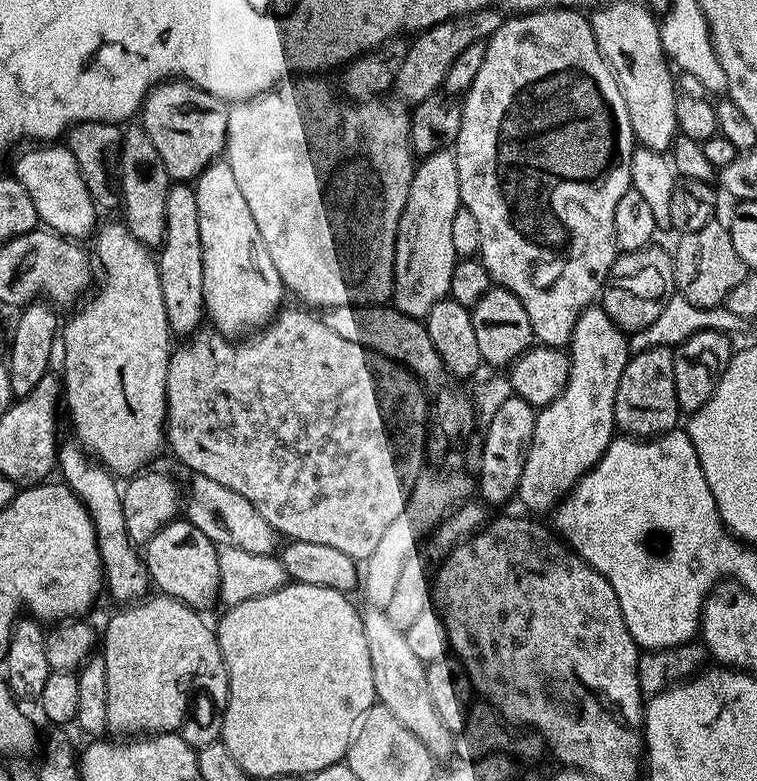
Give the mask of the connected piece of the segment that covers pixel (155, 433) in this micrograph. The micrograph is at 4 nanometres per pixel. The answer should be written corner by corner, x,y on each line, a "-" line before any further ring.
123,222
101,223
94,233
95,240
94,260
98,265
99,280
101,276
100,285
98,280
96,293
94,288
91,295
71,313
73,316
62,324
62,400
65,405
68,403
68,416
72,419
72,428
77,436
75,439
80,447
103,464
113,476
131,478
147,469
156,451
166,444
166,374
174,337
168,330
166,306
162,306
157,257
142,242
138,242
134,234
130,234

